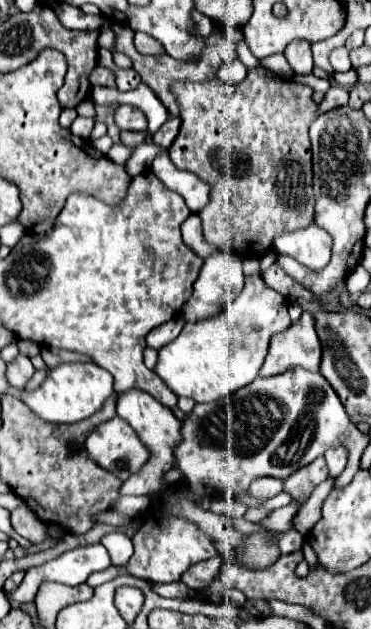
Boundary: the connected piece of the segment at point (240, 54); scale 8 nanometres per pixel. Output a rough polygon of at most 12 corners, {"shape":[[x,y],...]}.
{"shape":[[249,46],[237,48],[237,58],[247,68],[257,68],[259,60]]}

